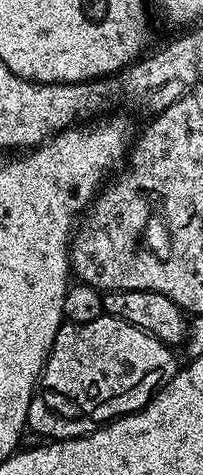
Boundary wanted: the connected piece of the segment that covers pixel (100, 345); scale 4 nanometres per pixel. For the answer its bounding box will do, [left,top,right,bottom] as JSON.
[28,314,179,441]

